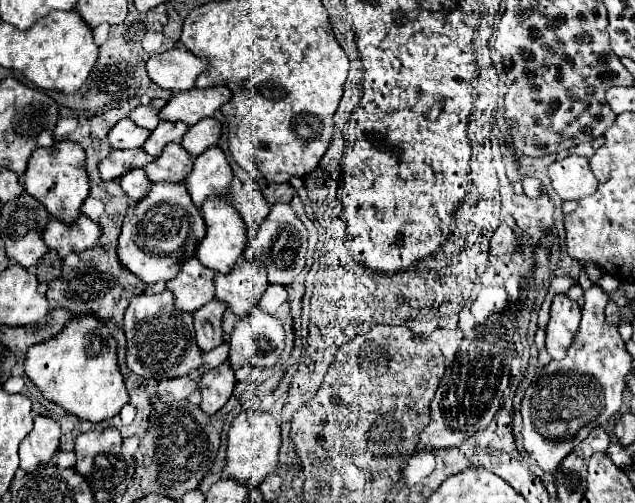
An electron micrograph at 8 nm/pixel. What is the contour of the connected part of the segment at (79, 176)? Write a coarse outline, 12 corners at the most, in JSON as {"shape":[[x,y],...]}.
{"shape":[[83,147],[35,149],[19,183],[65,223],[89,195]]}

